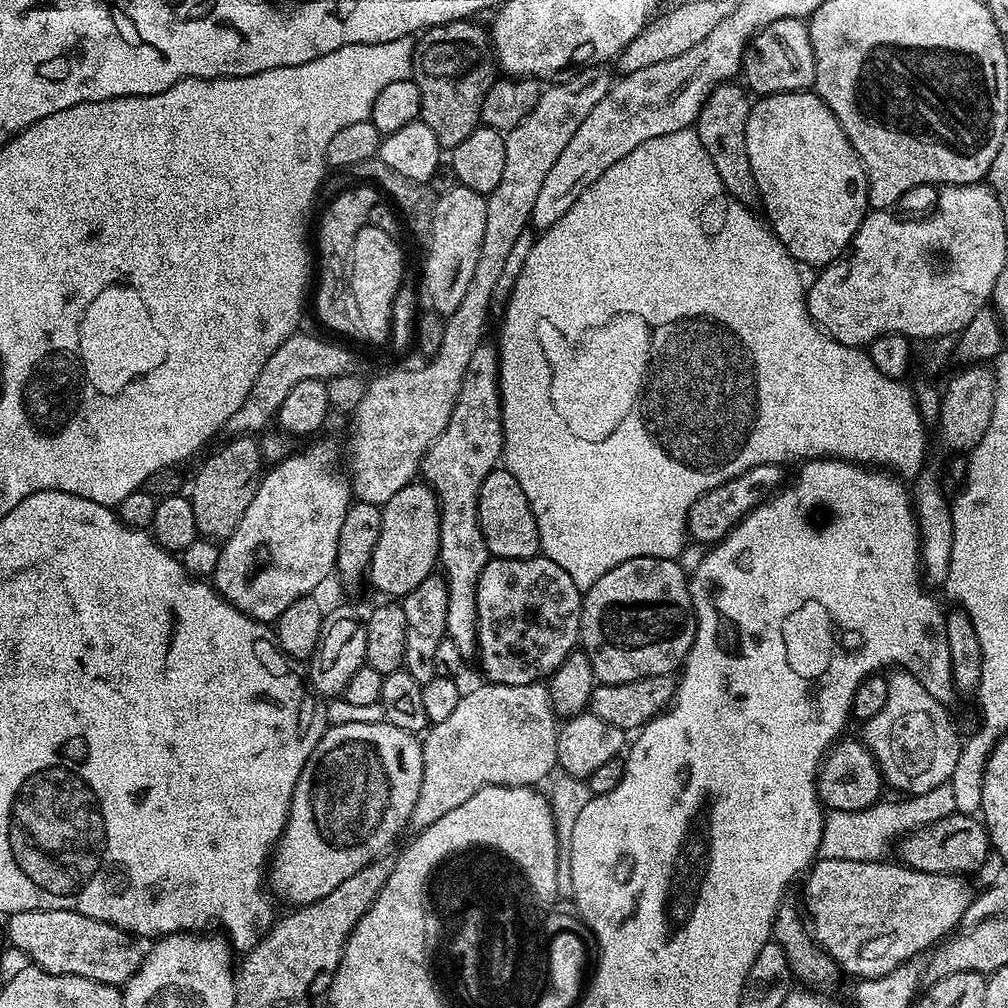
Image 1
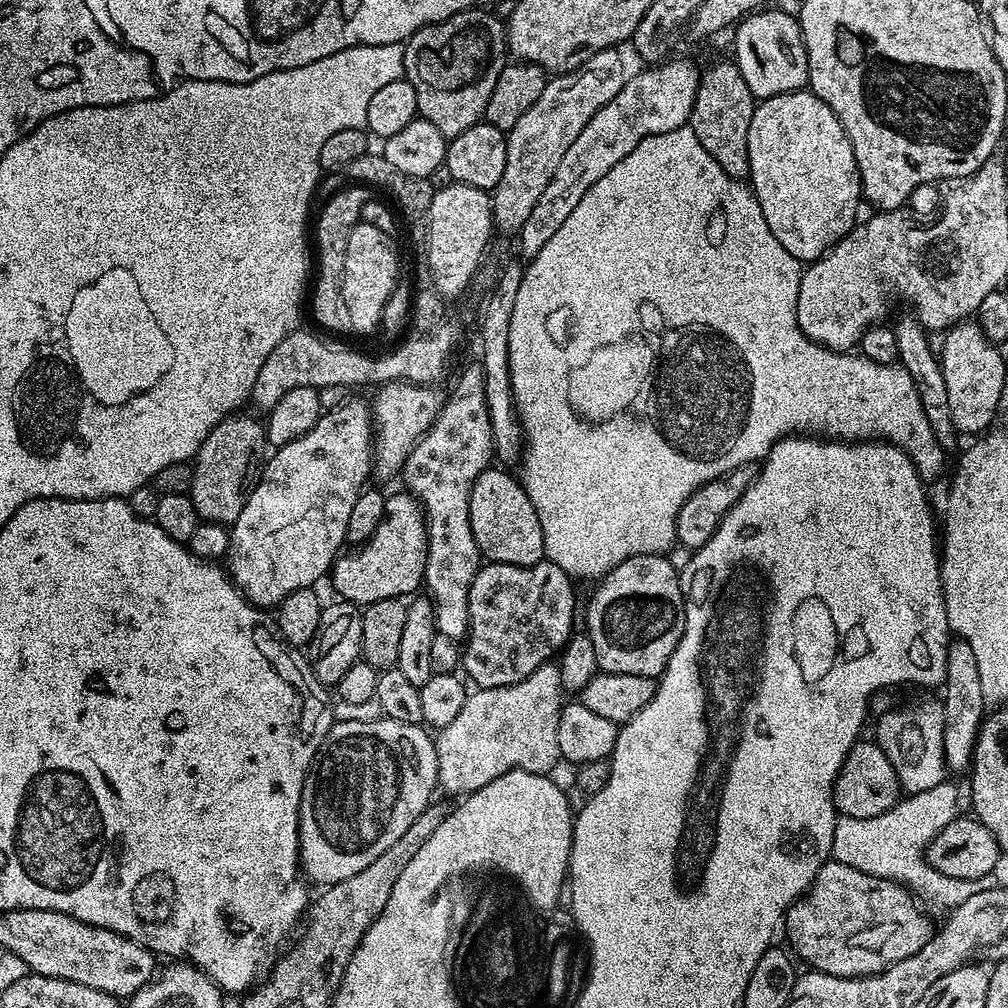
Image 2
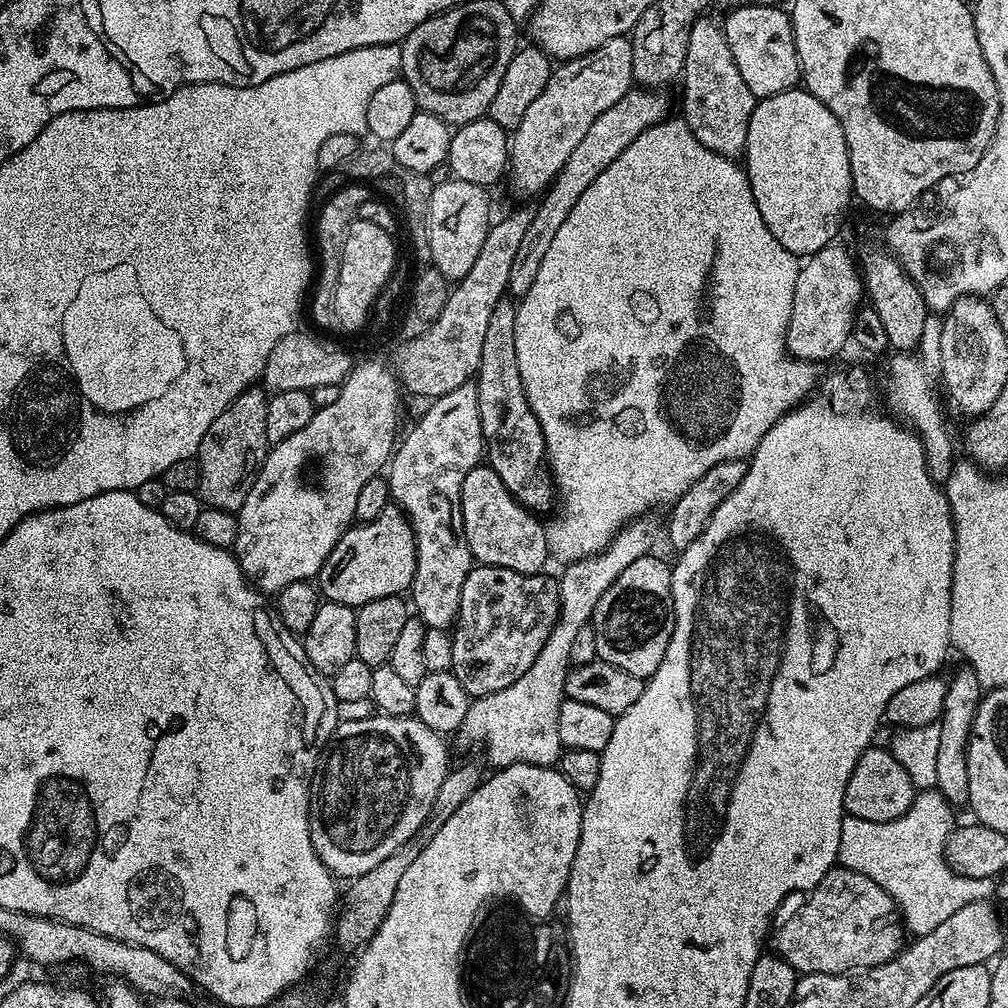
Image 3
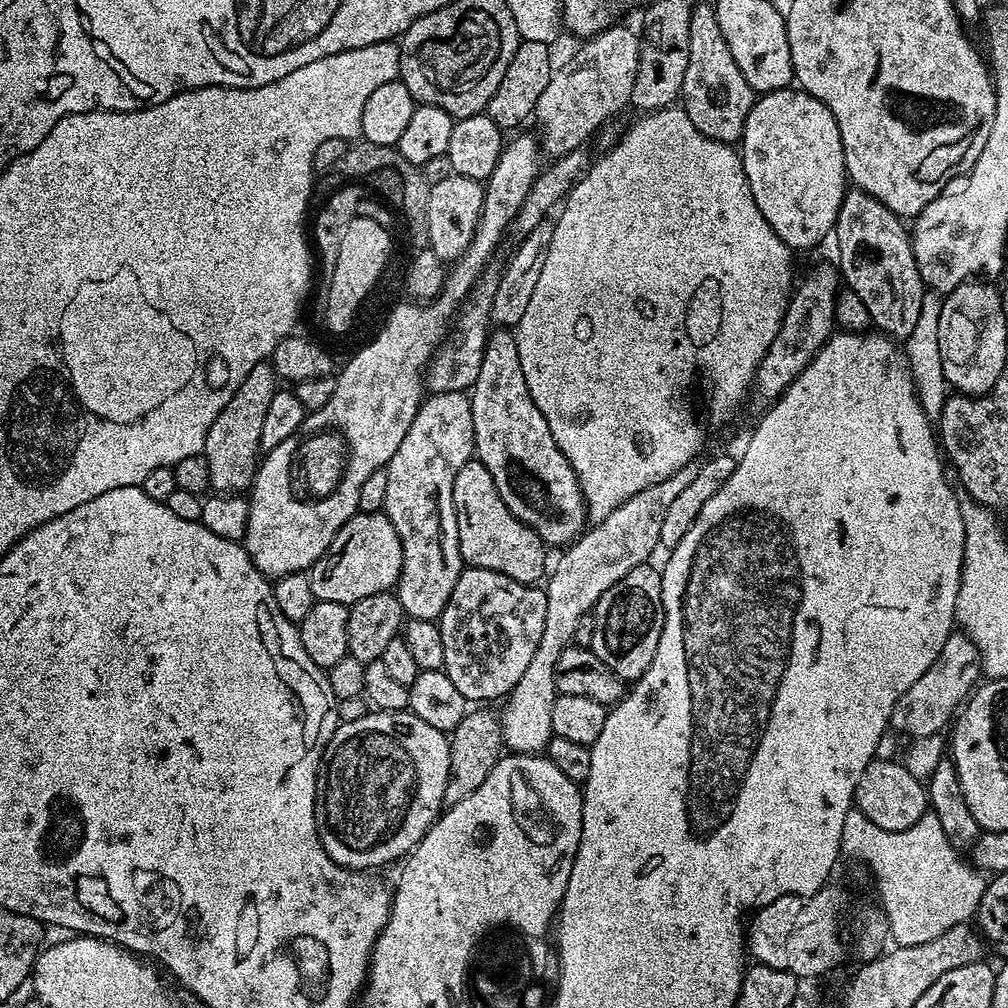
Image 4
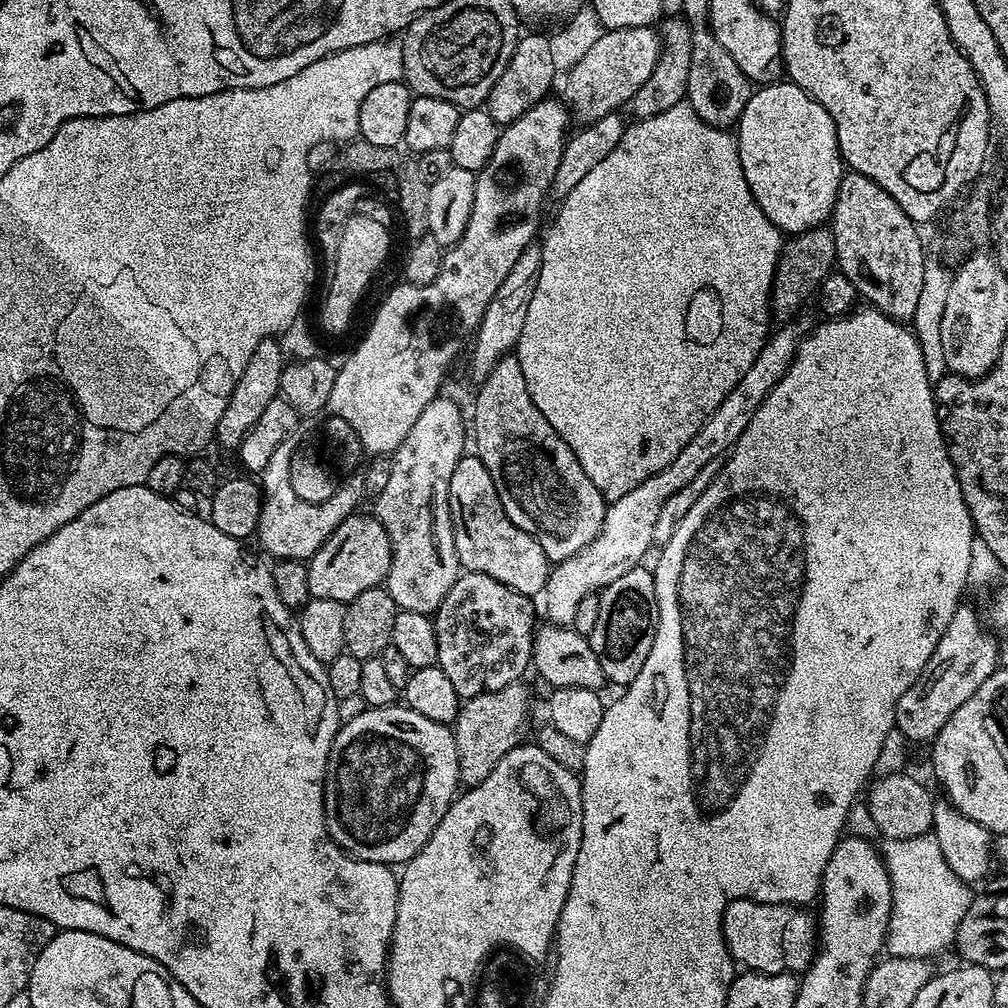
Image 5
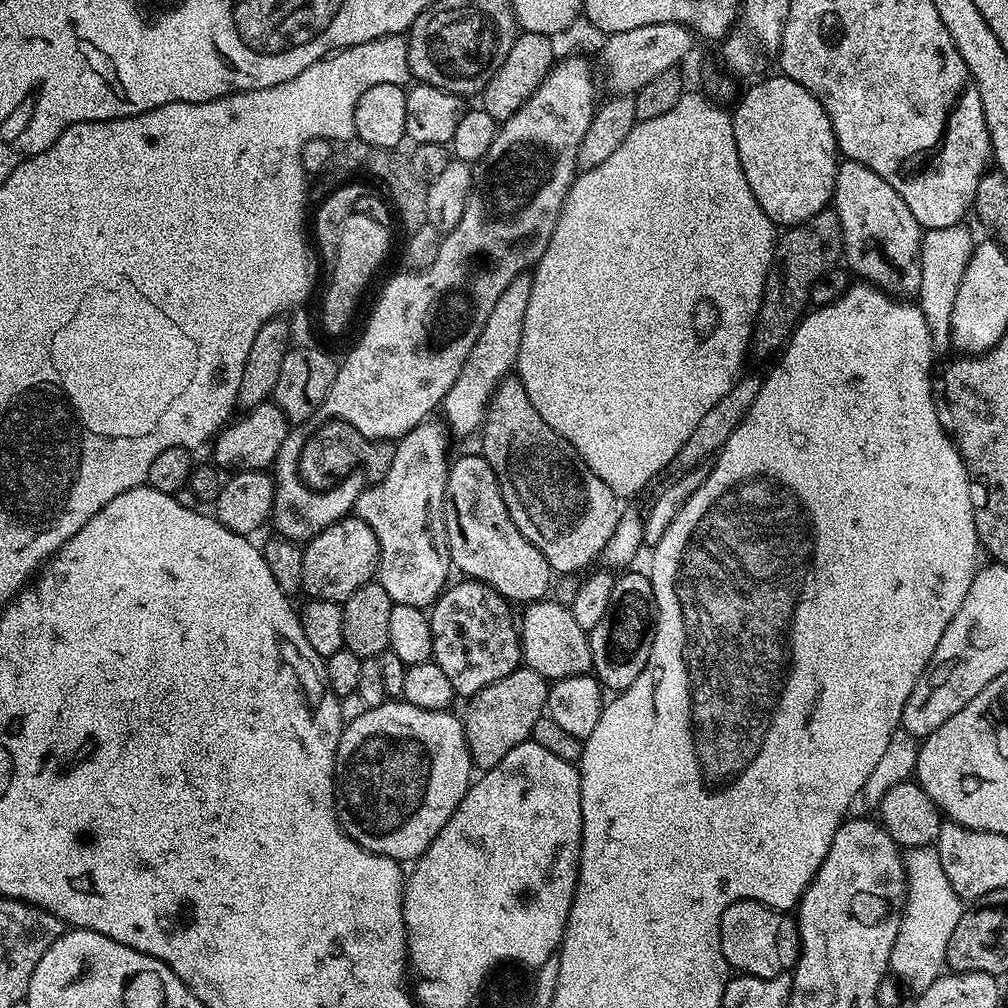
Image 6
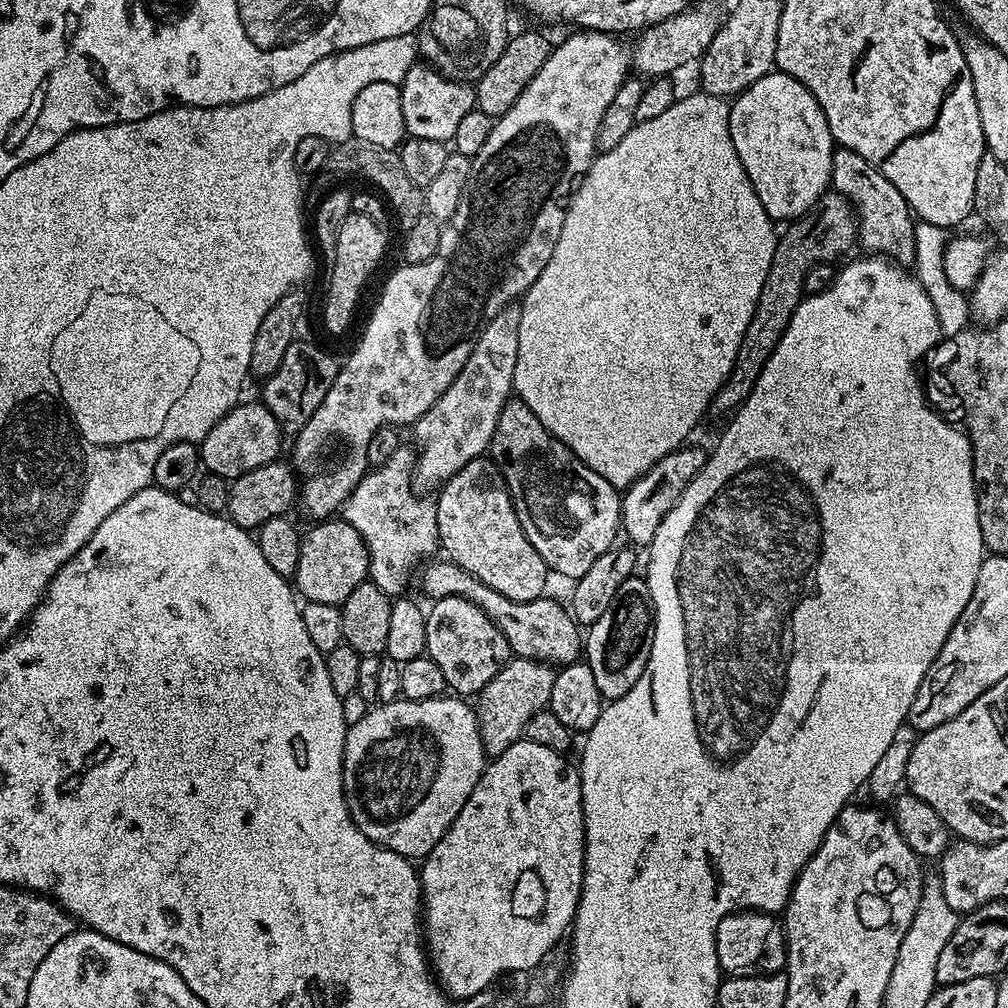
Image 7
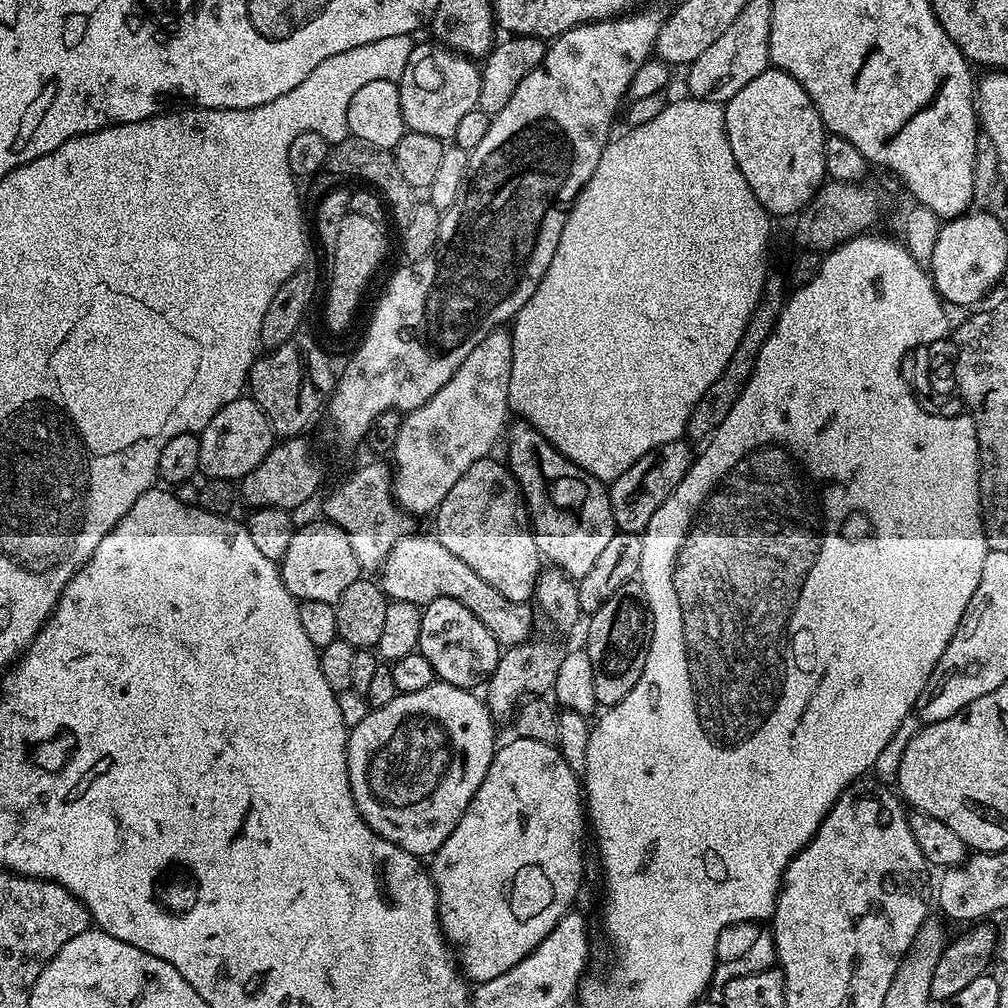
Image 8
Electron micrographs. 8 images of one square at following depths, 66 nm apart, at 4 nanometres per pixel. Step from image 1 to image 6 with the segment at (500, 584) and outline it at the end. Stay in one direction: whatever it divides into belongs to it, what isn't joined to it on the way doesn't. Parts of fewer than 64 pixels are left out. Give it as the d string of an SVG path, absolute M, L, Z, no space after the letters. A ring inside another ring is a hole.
M478 580L461 581L441 592L431 605L428 621L432 631L432 659L442 666L453 693L467 698L521 667L522 657L518 624L514 616L512 620L509 601Z

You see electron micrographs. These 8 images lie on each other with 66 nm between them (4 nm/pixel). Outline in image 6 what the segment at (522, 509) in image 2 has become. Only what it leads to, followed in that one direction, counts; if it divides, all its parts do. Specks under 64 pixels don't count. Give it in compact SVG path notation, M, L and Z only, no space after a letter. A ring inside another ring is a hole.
M483 454L460 456L457 460L455 457L449 463L444 513L450 558L452 567L457 573L464 572L460 574L488 585L509 602L521 600L521 605L524 606L545 599L549 595L548 587L554 579L553 570L546 562L544 555L525 538L522 530L514 526L514 518L510 518L510 510L506 510L506 502L502 502L502 490L498 486L498 478Z

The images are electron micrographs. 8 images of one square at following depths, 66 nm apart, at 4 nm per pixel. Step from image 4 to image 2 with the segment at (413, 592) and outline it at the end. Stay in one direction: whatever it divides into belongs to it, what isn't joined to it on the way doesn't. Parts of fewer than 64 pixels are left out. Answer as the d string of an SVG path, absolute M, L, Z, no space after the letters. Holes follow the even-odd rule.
M472 362L472 365L457 378L456 385L452 388L452 397L449 395L445 399L432 428L410 450L402 469L403 487L412 493L412 497L424 510L428 553L423 587L434 606L436 630L439 635L457 642L463 641L468 634L470 582L474 582L474 574L478 574L482 563L478 542L474 542L474 532L470 530L470 490L474 486L474 478L478 478L478 474L482 474L482 470L486 470L493 460L490 414L486 410L484 370L479 363Z

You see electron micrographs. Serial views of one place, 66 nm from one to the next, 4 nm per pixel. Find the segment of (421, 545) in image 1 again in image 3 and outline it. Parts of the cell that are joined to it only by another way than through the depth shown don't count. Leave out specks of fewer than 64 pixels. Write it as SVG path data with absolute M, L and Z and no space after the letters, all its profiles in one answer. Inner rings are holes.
M389 506L378 514L378 518L350 526L338 538L334 550L320 568L318 591L325 601L333 604L345 604L351 608L361 608L374 598L386 598L407 593L412 587L412 575L416 569L416 539L408 526L408 517L395 506Z

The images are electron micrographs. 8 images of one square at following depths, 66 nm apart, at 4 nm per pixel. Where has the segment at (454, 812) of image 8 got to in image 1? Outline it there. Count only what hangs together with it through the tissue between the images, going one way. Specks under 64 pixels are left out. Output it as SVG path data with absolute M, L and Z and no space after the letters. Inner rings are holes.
M346 722L345 724L331 725L321 736L318 746L314 746L314 750L310 754L306 766L302 766L302 774L294 786L294 794L288 811L288 825L284 828L283 834L280 835L280 840L276 843L270 857L270 888L271 884L273 888L271 888L271 891L277 897L280 895L282 899L289 900L289 905L292 906L318 902L318 898L326 898L326 894L330 894L330 890L342 886L342 882L346 882L346 878L358 874L358 870L362 870L370 861L375 860L378 856L385 855L396 835L403 830L404 826L406 828L412 819L414 802L418 802L418 794L422 790L423 750L423 743L413 733L398 730L398 726L387 722L379 724L374 722Z

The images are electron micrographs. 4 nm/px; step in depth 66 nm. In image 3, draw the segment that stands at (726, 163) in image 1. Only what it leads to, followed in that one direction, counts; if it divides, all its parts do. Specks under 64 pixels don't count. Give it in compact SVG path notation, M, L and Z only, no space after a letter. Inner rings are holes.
M701 18L690 26L690 42L686 42L686 62L682 73L684 84L684 113L682 119L688 128L706 146L706 150L714 150L714 154L724 156L728 160L739 161L745 155L750 134L750 118L756 109L758 97L750 94L750 86L738 70L738 62L730 54L730 42L726 42L726 34L719 23L709 18Z

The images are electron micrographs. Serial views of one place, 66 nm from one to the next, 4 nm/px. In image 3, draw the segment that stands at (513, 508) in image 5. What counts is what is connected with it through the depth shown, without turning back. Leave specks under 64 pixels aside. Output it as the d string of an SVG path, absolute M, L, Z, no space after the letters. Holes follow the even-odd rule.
M508 298L500 300L490 313L486 339L482 341L482 362L474 381L478 390L478 418L482 418L484 455L488 467L494 469L498 478L502 478L506 490L510 490L521 506L529 512L544 514L548 503L551 500L553 503L554 492L550 487L549 473L544 469L544 435L540 433L540 423L534 410L530 410L530 402L518 374L518 354L514 351L515 317L516 304Z

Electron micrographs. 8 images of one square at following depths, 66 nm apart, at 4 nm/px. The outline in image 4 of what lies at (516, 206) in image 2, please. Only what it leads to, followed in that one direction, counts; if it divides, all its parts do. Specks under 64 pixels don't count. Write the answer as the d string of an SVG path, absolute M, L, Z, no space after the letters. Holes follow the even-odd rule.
M613 26L605 28L597 36L587 37L584 44L568 60L565 68L557 67L553 71L550 82L546 82L546 90L542 90L542 98L538 98L538 106L534 113L534 124L540 127L538 139L543 155L548 158L565 156L575 148L584 148L587 140L607 122L611 116L616 116L625 107L629 107L634 90L634 78L638 78L640 62L641 37L636 36L628 28Z

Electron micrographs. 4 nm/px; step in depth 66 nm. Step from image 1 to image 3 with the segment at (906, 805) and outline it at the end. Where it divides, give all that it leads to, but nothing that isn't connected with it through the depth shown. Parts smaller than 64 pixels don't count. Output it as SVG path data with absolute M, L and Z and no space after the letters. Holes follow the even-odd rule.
M935 790L917 791L914 802L902 818L894 818L890 822L866 822L866 818L854 818L845 815L842 822L842 835L838 837L838 854L836 859L839 867L849 868L858 874L866 874L890 898L895 902L900 910L902 923L913 937L930 934L941 924L950 918L962 906L966 906L975 900L988 900L997 891L998 884L993 878L966 878L958 874L949 866L944 857L944 843L952 833L954 821L952 821L953 805L948 803L948 799Z

